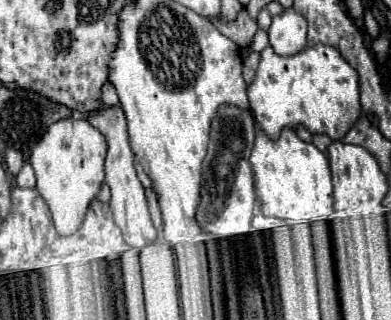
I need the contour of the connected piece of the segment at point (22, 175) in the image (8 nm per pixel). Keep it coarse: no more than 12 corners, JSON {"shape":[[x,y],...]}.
{"shape":[[26,161],[16,175],[18,187],[34,187],[34,171]]}

